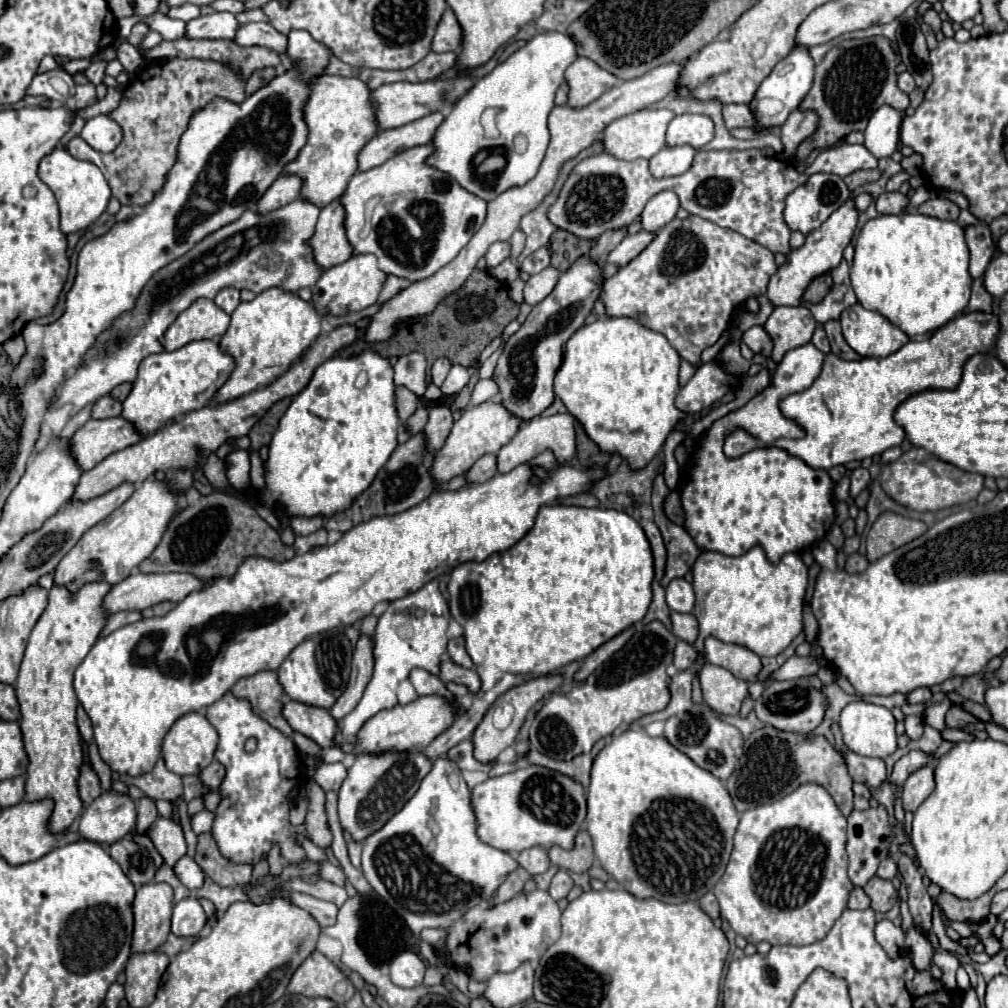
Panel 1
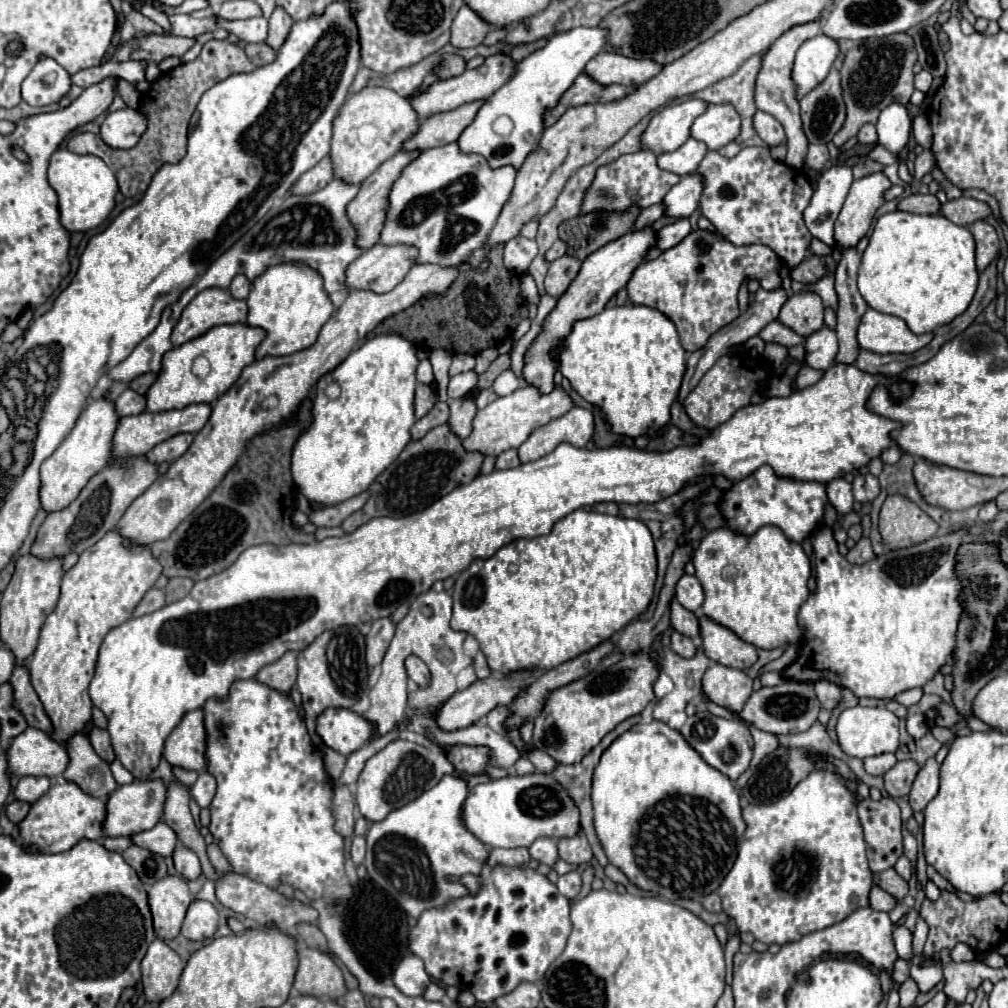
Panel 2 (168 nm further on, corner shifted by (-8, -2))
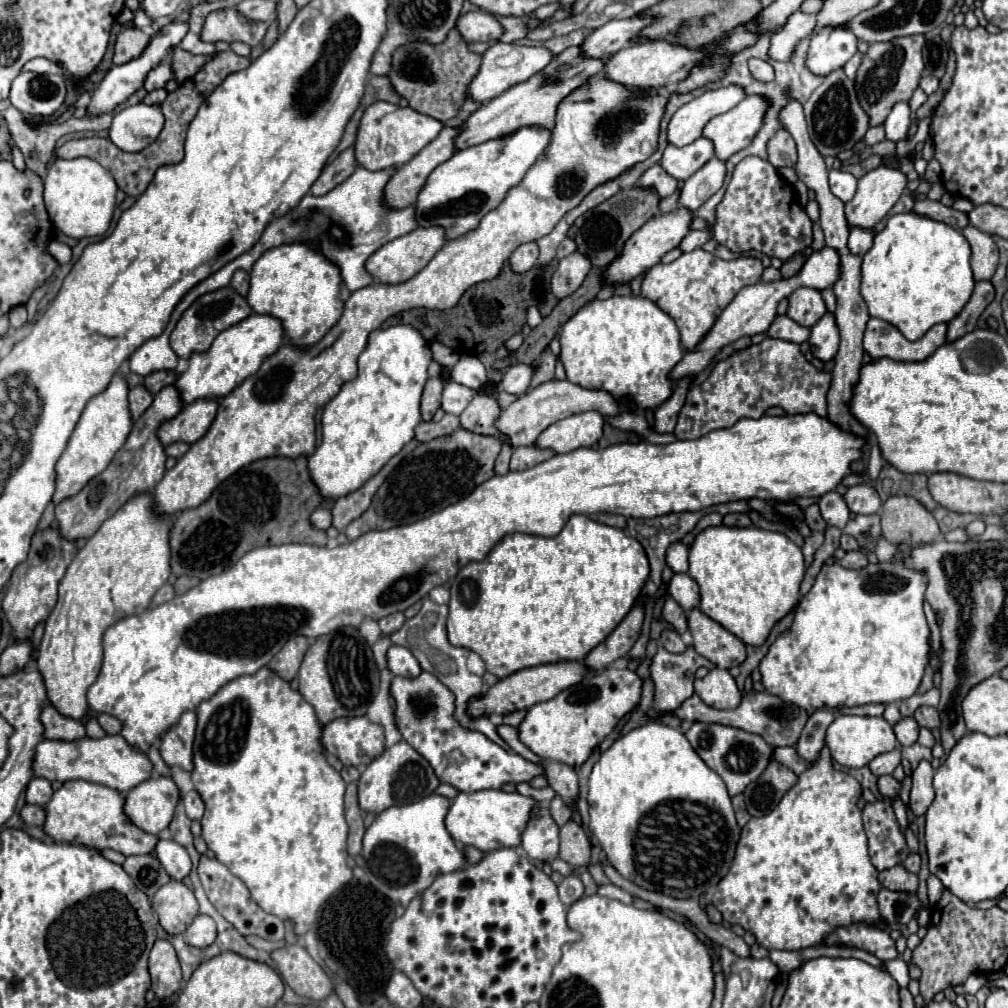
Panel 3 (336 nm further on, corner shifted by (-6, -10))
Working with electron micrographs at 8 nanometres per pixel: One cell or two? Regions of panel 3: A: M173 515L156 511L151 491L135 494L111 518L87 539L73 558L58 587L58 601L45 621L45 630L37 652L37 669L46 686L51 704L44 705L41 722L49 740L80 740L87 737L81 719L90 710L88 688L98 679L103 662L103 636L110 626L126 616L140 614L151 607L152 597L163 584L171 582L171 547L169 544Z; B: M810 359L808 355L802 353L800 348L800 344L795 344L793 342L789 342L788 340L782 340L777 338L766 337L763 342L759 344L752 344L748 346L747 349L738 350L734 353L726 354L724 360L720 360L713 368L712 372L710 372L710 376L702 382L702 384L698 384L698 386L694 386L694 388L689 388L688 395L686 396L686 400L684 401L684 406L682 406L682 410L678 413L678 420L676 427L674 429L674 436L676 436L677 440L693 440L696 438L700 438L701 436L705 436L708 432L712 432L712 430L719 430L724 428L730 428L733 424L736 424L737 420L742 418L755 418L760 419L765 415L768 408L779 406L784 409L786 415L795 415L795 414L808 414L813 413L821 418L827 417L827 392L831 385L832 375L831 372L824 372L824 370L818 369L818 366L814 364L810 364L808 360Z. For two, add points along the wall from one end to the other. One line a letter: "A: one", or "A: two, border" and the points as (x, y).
A: two, border (51, 704), (64, 715), (80, 720)
B: one

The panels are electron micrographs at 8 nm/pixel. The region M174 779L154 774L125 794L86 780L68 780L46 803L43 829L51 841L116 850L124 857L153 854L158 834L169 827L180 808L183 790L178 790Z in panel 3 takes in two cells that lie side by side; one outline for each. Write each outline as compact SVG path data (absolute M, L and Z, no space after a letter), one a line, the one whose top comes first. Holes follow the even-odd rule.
M154 774L124 794L125 814L144 832L158 835L172 823L183 792L174 779Z
M68 780L60 789L53 791L51 800L46 803L44 831L51 841L116 850L124 857L153 854L159 837L144 832L130 821L125 814L125 795L118 790L86 780Z

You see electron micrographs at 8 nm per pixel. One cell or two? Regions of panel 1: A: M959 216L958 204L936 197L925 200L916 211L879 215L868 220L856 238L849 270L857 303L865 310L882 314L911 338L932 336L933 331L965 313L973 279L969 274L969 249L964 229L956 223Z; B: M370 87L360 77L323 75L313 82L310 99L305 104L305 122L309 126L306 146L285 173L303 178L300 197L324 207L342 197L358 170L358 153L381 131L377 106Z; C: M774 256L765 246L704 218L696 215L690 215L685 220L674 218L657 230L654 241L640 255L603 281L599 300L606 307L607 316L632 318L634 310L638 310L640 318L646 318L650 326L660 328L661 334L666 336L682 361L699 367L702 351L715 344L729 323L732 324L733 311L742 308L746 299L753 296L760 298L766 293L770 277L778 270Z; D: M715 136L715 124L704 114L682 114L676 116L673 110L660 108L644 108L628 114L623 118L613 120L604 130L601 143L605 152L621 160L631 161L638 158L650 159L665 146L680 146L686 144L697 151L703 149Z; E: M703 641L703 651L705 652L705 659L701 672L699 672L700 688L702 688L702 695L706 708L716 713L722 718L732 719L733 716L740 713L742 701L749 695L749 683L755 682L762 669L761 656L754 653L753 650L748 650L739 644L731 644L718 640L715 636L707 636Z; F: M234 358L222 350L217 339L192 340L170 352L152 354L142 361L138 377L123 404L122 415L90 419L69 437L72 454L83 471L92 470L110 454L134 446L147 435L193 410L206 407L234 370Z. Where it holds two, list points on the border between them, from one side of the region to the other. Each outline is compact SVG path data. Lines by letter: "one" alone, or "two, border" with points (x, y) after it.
A: two, border (915, 211), (941, 219), (952, 219), (955, 222)
B: one
C: one
D: two, border (676, 116), (669, 123), (665, 131), (667, 145)
E: two, border (707, 661), (725, 667), (748, 683)
F: two, border (121, 417), (125, 417), (139, 431), (147, 434)

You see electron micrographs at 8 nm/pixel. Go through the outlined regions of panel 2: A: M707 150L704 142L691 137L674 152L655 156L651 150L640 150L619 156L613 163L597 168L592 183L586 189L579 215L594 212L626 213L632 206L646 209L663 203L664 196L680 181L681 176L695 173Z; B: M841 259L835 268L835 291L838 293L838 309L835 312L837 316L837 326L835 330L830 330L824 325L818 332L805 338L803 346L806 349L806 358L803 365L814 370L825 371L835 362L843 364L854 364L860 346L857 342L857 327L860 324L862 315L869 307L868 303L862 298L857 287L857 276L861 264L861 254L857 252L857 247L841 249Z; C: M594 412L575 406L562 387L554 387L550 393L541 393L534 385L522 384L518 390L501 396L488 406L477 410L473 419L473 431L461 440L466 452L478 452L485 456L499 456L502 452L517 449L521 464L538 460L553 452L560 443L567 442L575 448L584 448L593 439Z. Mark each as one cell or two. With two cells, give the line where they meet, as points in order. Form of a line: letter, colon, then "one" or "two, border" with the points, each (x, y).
A: two, border (657, 156), (656, 164), (659, 167), (676, 173), (680, 177)
B: two, border (835, 330), (838, 344), (838, 350), (834, 358), (835, 361)
C: two, border (574, 406), (563, 414), (540, 425), (517, 449)

